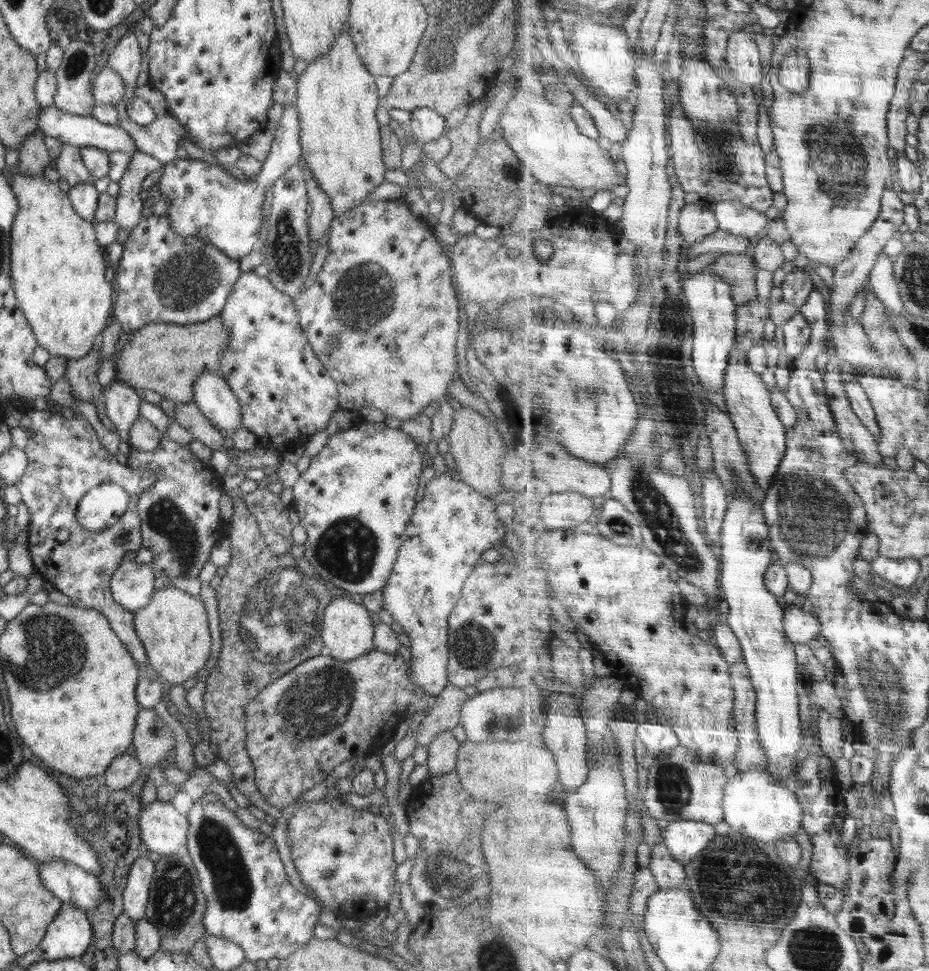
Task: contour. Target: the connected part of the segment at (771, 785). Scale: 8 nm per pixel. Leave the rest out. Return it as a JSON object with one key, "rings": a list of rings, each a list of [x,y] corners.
{"rings":[[[750,770],[730,778],[724,798],[725,820],[734,831],[775,844],[804,830],[805,806],[792,787],[786,787],[770,772]]]}

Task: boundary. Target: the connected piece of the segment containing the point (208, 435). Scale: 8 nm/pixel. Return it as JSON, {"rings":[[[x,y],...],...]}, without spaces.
{"rings":[[[194,402],[175,404],[176,421],[184,427],[192,437],[206,444],[213,452],[222,450],[228,453],[224,446],[225,438],[220,430],[209,422],[209,419]]]}

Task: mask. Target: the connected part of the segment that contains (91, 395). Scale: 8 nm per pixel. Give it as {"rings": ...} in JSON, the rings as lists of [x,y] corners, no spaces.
{"rings":[[[96,346],[78,360],[67,360],[63,378],[68,380],[76,401],[97,404],[103,400],[103,387],[98,383],[97,372],[101,366],[100,346]]]}

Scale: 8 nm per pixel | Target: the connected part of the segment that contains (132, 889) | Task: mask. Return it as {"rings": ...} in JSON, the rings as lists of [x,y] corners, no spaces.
{"rings":[[[146,856],[136,858],[130,866],[130,874],[123,893],[123,914],[134,924],[145,918],[152,872],[154,862]]]}

